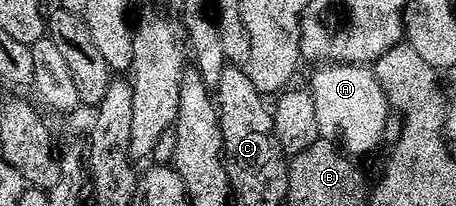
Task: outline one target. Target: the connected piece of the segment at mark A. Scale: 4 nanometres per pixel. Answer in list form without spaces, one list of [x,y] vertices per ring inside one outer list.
[[[323,63],[316,69],[319,70],[311,77],[309,92],[320,134],[338,138],[348,154],[369,152],[382,139],[389,114],[387,96],[383,94],[374,72],[367,65],[338,63]]]

